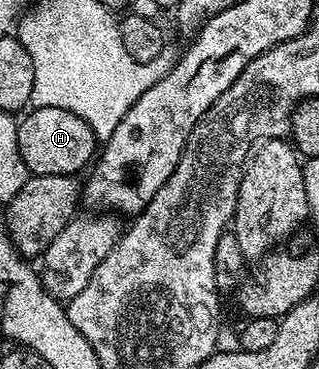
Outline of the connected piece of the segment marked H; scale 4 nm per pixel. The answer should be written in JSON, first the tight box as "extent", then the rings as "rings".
{"extent":[16,107,98,177],"rings":[[[35,107],[25,112],[19,118],[16,134],[22,163],[28,168],[29,174],[38,177],[42,175],[70,177],[79,174],[79,169],[89,168],[90,162],[98,153],[96,136],[86,123],[86,119],[62,107]]]}

